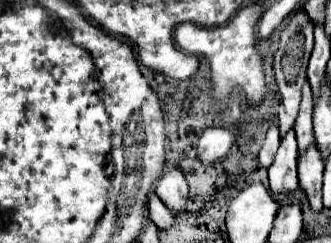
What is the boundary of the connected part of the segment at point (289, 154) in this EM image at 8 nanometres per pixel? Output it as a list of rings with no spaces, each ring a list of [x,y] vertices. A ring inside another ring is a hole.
[[[290,130],[278,148],[274,164],[268,170],[272,194],[290,194],[290,192],[298,190],[296,156],[298,156],[296,134],[294,134],[294,130]]]

